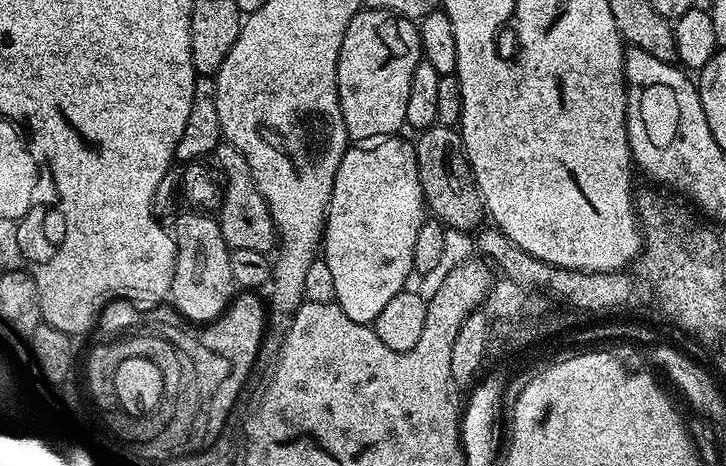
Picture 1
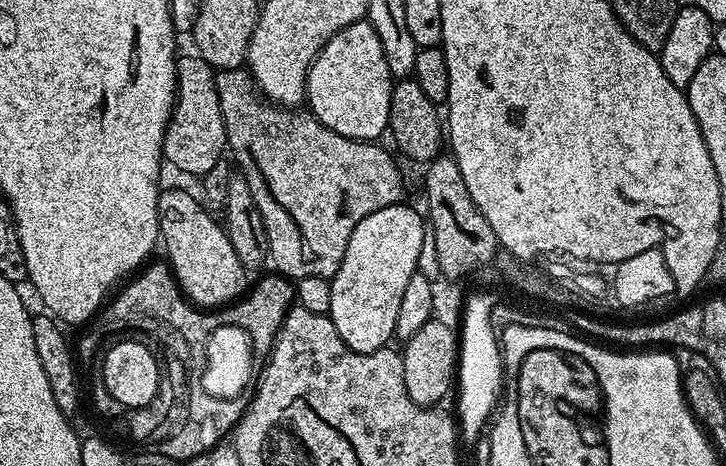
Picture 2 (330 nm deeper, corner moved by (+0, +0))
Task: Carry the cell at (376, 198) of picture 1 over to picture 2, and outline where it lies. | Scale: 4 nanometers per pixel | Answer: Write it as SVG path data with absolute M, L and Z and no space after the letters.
M404 202L391 204L362 218L354 226L354 234L350 234L339 270L331 277L327 315L331 316L336 333L350 352L373 352L393 339L398 305L402 303L406 282L418 270L426 227L425 217L406 205Z

